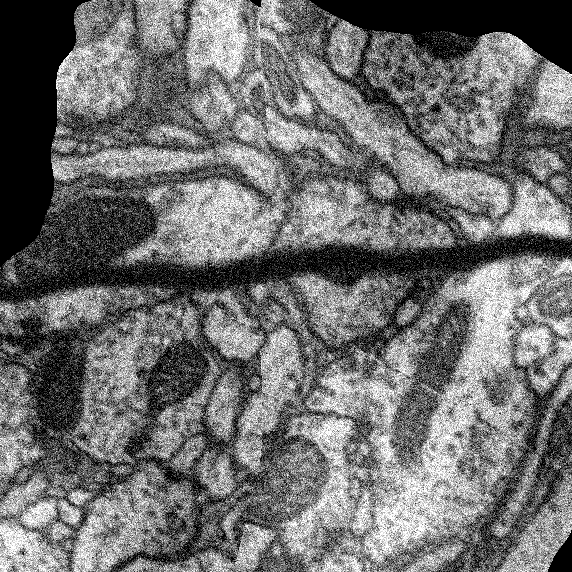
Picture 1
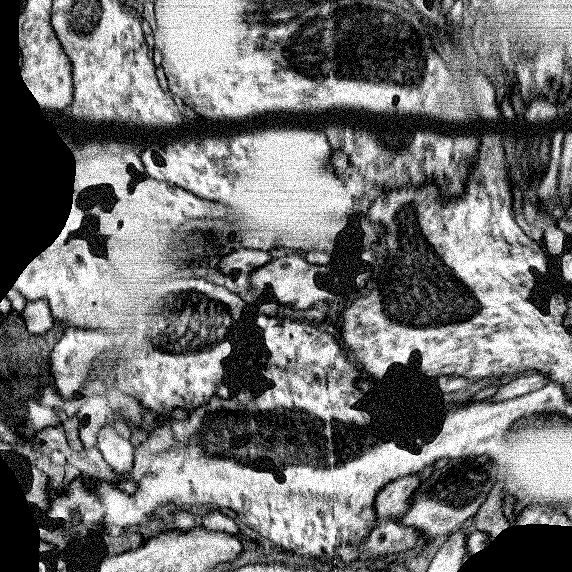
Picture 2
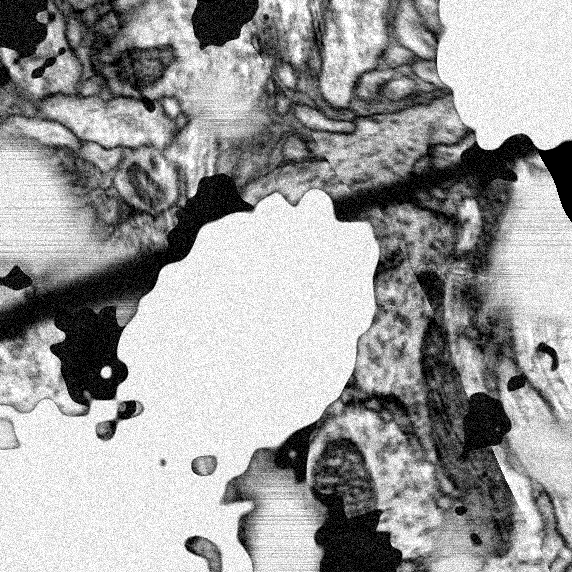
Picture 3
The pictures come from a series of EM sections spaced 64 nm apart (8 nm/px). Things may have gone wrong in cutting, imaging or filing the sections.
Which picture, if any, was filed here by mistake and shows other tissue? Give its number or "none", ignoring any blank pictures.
none

